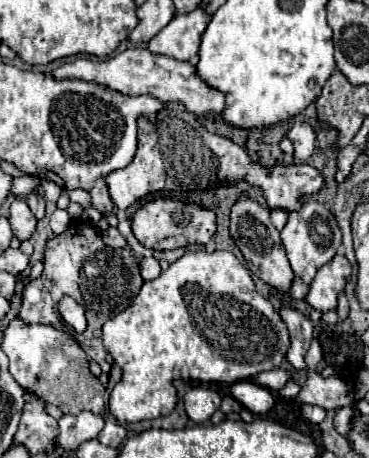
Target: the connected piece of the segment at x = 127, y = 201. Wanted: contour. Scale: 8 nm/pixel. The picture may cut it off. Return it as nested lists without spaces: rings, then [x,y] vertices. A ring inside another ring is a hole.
[[[166,104],[156,122],[138,118],[138,152],[134,160],[126,168],[114,170],[106,176],[110,198],[120,210],[130,208],[152,192],[204,192],[238,180],[246,180],[250,186],[260,188],[270,208],[282,208],[288,212],[298,212],[304,204],[304,198],[318,194],[326,184],[322,172],[308,164],[294,164],[288,168],[280,164],[270,168],[260,166],[242,146],[224,136],[208,132],[194,114],[188,114],[182,104]]]

